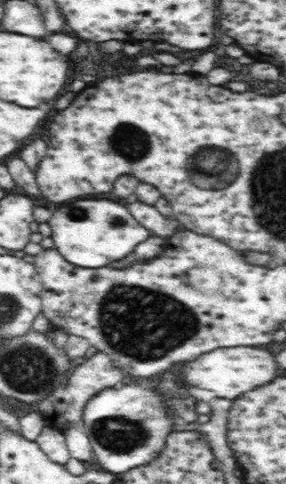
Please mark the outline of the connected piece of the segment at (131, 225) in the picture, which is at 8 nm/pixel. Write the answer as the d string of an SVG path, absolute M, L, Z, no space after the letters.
M74 200L74 202L68 202L68 204L57 208L47 223L52 230L51 238L55 244L55 249L74 267L82 266L98 269L100 266L108 266L110 262L128 256L128 254L133 252L137 244L151 236L147 228L140 226L136 222L136 219L126 206L116 204L112 200Z

